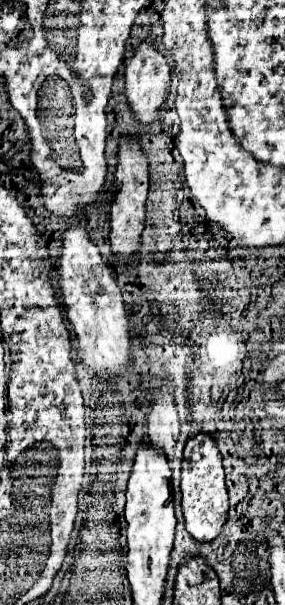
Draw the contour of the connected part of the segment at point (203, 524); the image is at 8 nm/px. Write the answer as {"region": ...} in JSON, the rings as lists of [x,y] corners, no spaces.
{"region":[[[207,432],[195,434],[185,444],[181,460],[181,492],[183,492],[183,516],[187,532],[199,542],[215,540],[217,534],[221,532],[221,526],[227,520],[229,500],[225,488],[223,456],[217,448],[215,438]]]}

